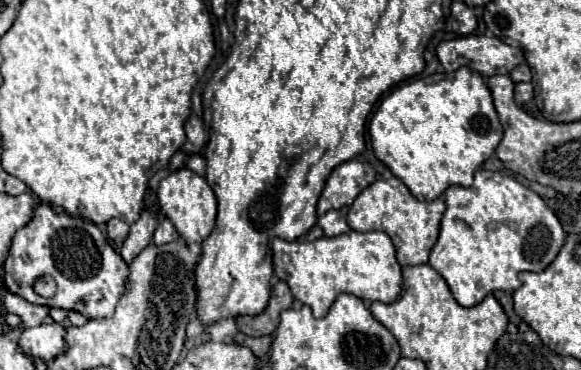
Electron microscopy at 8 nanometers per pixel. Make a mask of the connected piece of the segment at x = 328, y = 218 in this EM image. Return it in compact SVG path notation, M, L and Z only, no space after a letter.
M330 210L330 212L322 214L318 218L318 224L322 226L322 230L324 230L326 236L340 236L340 234L346 234L350 230L346 218L338 210Z

